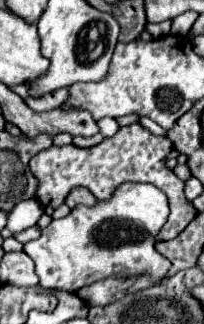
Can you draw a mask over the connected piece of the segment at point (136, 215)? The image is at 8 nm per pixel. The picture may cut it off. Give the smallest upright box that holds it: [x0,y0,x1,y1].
[24,184,170,292]

